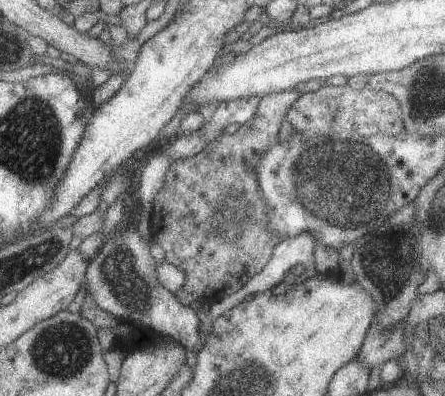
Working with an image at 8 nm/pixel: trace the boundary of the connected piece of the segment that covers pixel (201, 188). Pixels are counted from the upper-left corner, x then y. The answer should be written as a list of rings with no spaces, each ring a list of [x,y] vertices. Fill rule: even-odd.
[[[296,89],[265,95],[259,101],[254,115],[247,122],[240,125],[238,131],[234,132],[233,135],[227,135],[223,132],[216,136],[212,142],[206,143],[203,150],[198,152],[194,157],[186,158],[182,161],[174,161],[169,165],[164,185],[160,190],[160,208],[158,208],[158,202],[156,202],[156,200],[152,202],[152,214],[150,214],[150,218],[152,218],[151,240],[155,240],[160,249],[164,252],[164,262],[169,263],[171,266],[178,268],[181,272],[184,272],[184,285],[181,287],[181,290],[178,290],[178,293],[174,294],[175,298],[183,306],[188,307],[194,300],[207,305],[212,301],[218,301],[226,296],[229,296],[230,294],[233,294],[236,290],[238,290],[238,288],[241,288],[250,278],[252,278],[252,276],[255,276],[258,272],[260,272],[260,270],[262,270],[262,268],[268,263],[276,244],[279,244],[280,239],[278,239],[272,232],[266,231],[266,210],[263,206],[261,197],[257,194],[258,182],[255,178],[255,171],[253,169],[255,163],[261,158],[261,153],[267,147],[278,141],[281,121],[285,118],[290,106],[300,96],[301,93]]]

